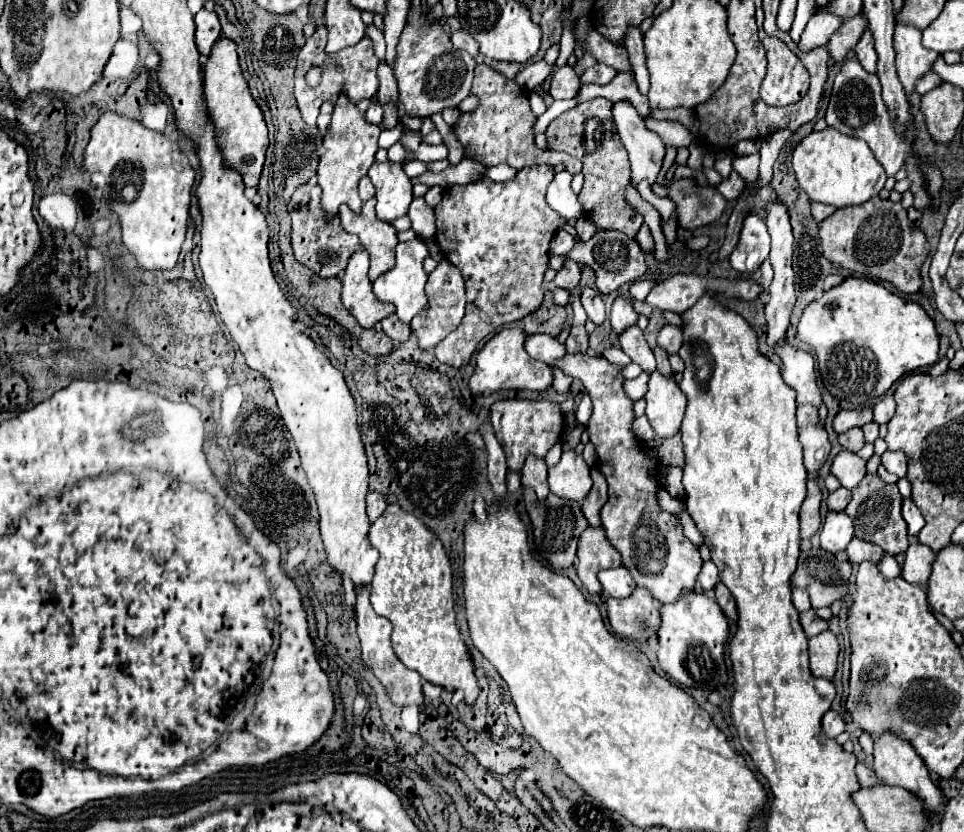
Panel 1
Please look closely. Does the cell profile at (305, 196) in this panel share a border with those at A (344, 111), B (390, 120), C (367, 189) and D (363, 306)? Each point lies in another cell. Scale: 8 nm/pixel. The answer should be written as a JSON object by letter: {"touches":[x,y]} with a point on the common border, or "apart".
{"A":{"touches":[321,203]},"B":"apart","C":"apart","D":{"touches":[350,258]}}

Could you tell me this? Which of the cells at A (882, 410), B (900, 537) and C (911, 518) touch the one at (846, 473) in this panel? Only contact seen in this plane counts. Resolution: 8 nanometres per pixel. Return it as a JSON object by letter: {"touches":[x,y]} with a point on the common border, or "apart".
{"A":"apart","B":{"touches":[860,482]},"C":"apart"}

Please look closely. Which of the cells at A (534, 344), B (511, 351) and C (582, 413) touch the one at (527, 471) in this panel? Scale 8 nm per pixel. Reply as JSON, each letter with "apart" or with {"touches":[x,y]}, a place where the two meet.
{"A":"apart","B":"apart","C":"apart"}

